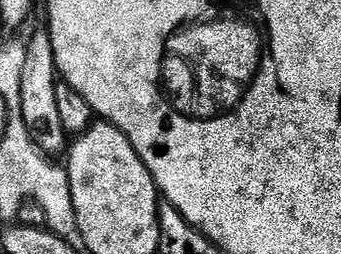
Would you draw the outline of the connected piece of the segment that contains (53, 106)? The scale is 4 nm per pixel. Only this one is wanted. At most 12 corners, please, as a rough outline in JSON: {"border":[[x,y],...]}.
{"border":[[47,27],[26,40],[22,122],[47,156],[70,138],[58,114],[58,73]]}

